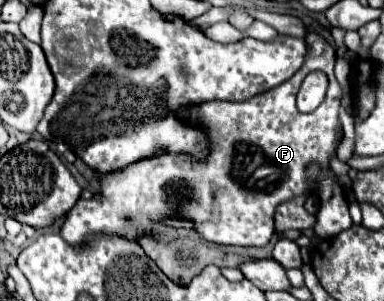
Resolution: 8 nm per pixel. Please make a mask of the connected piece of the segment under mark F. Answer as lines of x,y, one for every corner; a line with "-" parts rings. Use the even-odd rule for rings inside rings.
314,33
306,35
308,50
304,67
286,83
262,93
254,95
246,101
220,101
220,103
204,103
200,107
188,108
180,111
182,119
190,125
204,129
208,137
209,154
206,161
190,161
188,155
170,155
162,153
154,159
146,159
142,163
134,163
134,167
126,167
116,175
100,175
102,193
94,199
86,201
80,199
72,211
66,215
66,223
60,235
70,245
82,245
94,235
122,235
138,241
138,235
150,235
152,223
164,223
166,217
178,215
180,219
190,219
196,225
196,231
214,243
220,245
242,245
242,247
264,247
274,233
274,209
306,191
306,165
320,163
322,171
318,175
316,185
320,187
320,210
316,214
314,231
321,231
321,235
335,237
344,229
352,225
352,217
348,211
347,192
338,185
338,177
328,171
328,159
336,151
336,123
338,123
338,109
342,101
340,85
334,77
334,49
-
308,71
322,71
328,77
328,91
322,105
312,113
300,113
296,109
296,93
300,83

